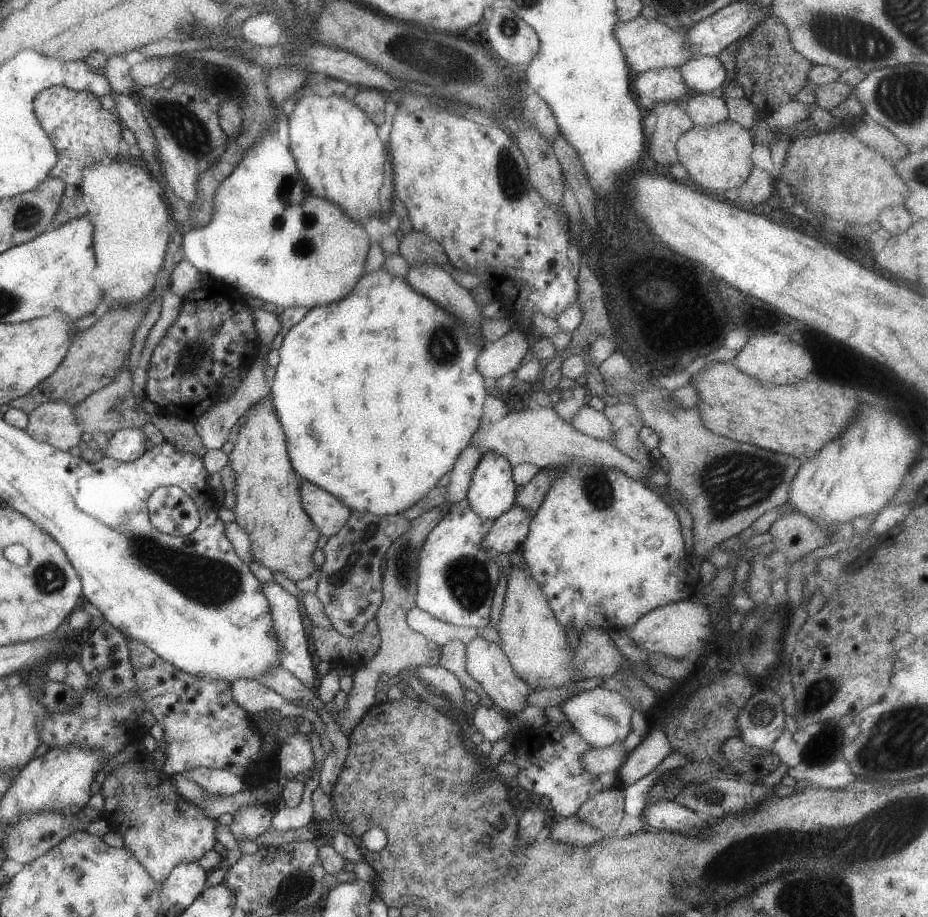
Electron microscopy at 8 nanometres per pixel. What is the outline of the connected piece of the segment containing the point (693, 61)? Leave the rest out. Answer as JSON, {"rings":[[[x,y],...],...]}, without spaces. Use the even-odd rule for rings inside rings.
{"rings":[[[691,57],[679,67],[691,93],[708,94],[726,82],[726,68],[719,57]]]}

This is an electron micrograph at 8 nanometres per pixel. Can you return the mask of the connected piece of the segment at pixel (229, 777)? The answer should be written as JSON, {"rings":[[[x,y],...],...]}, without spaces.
{"rings":[[[192,768],[182,774],[214,796],[232,796],[248,786],[241,776],[222,769]]]}

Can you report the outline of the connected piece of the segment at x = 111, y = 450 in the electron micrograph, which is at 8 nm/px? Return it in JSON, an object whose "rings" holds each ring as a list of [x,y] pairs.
{"rings":[[[122,428],[109,439],[105,456],[120,462],[132,462],[144,454],[146,440],[142,428]]]}

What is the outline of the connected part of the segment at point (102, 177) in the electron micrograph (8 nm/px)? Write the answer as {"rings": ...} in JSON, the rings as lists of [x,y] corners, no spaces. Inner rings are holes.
{"rings":[[[113,159],[112,161],[94,162],[86,166],[82,171],[82,193],[84,204],[86,204],[86,215],[94,226],[92,246],[96,258],[96,270],[92,272],[94,282],[100,286],[104,301],[111,304],[126,304],[132,306],[150,292],[158,288],[158,277],[164,258],[166,248],[170,242],[170,209],[167,204],[164,185],[157,181],[142,166],[129,164],[124,159]]]}

